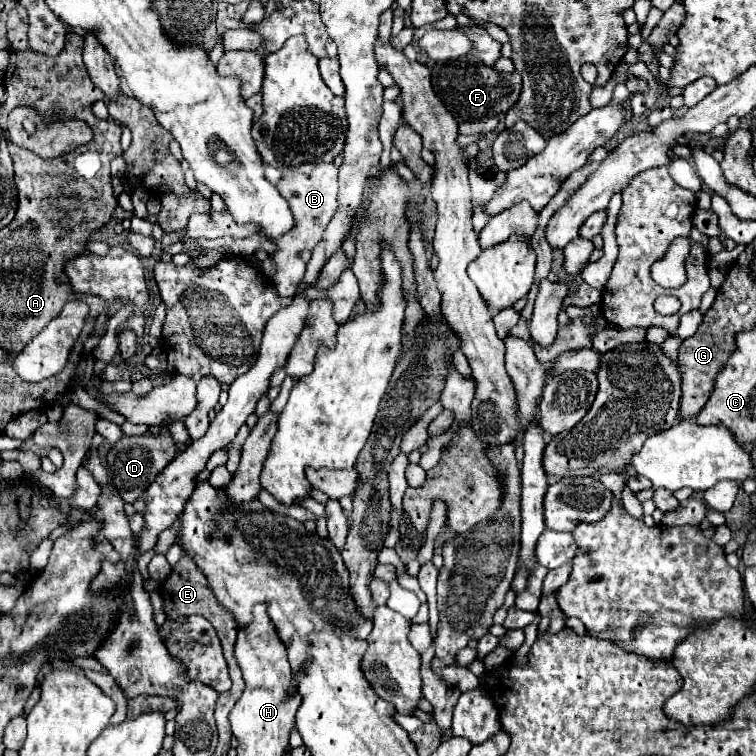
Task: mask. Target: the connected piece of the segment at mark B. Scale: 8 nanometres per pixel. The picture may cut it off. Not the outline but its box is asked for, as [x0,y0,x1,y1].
[272,163,338,297]

